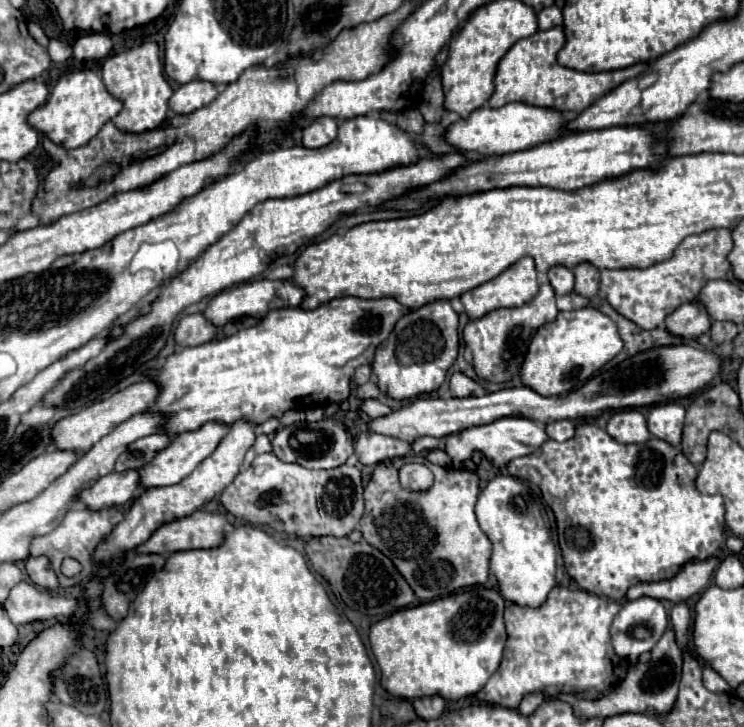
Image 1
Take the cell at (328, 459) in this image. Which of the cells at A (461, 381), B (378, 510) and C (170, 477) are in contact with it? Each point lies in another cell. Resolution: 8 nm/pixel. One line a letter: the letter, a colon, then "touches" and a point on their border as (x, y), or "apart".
A: apart
B: apart
C: apart

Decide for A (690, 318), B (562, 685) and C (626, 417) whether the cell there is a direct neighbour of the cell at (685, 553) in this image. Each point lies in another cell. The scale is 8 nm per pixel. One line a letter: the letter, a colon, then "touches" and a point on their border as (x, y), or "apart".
A: apart
B: touches (598, 595)
C: touches (623, 442)

